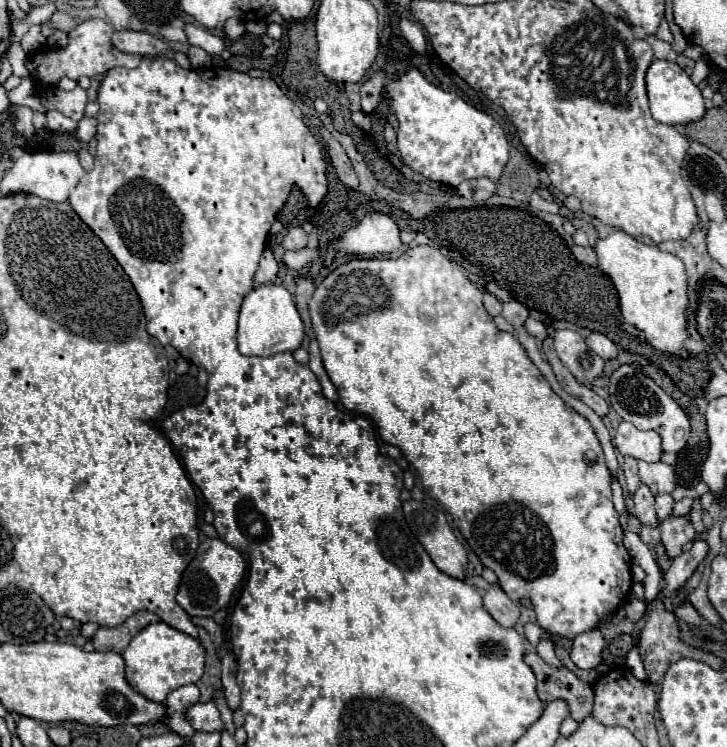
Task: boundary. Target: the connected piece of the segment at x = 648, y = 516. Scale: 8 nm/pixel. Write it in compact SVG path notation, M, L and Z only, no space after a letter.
M639 485L635 495L633 495L633 501L635 501L635 517L641 521L641 525L647 525L647 527L657 527L659 525L659 519L657 519L657 513L655 513L655 497L653 493L649 491L647 485Z

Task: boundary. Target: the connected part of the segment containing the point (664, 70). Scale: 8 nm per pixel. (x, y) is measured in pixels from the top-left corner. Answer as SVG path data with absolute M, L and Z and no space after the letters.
M655 59L647 71L647 95L651 105L651 115L655 121L665 125L693 123L705 115L705 101L699 87L689 79L689 75L677 65L669 61Z

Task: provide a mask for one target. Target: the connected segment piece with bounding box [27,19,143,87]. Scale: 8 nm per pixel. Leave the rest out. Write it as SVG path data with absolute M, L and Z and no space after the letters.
M87 19L69 31L69 45L65 49L45 49L45 51L29 57L27 69L33 79L37 79L43 87L49 87L49 85L57 85L63 75L67 75L71 79L77 79L83 75L87 75L89 79L103 79L105 71L109 71L113 67L127 67L127 69L137 67L143 57L115 49L115 45L111 43L113 33L115 33L115 29L107 21Z

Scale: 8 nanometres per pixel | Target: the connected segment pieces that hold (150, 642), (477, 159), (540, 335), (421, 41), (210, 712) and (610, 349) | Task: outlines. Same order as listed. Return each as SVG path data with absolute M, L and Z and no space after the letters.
M163 621L151 623L139 631L123 651L123 659L127 663L127 681L137 693L153 701L165 701L173 689L197 683L205 669L205 649L201 641Z
M419 69L393 77L371 73L361 87L361 105L365 113L375 111L383 91L387 91L391 111L399 119L399 153L405 165L421 173L425 179L453 187L477 177L489 177L495 183L499 181L509 159L509 145L501 125L491 115L467 105L459 95L429 83Z
M527 319L527 323L525 323L525 327L527 327L527 331L533 335L533 337L537 337L537 339L547 339L547 327L541 323L541 321L537 321L537 319Z
M401 19L399 23L401 27L401 33L403 37L407 39L407 43L411 45L411 49L415 49L419 55L425 53L427 49L427 39L425 39L425 33L423 33L423 27L411 19Z
M213 701L195 703L185 711L185 719L195 727L195 731L223 731L223 721Z
M591 333L585 341L587 341L589 349L595 351L595 353L597 353L601 359L605 359L605 361L619 355L619 347L617 347L609 337L605 337L603 333Z

